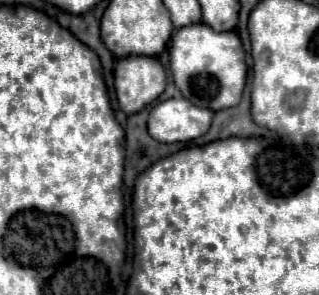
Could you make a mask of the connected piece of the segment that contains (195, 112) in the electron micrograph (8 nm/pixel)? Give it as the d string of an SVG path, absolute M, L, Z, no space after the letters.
M165 99L157 103L147 119L147 131L155 141L191 141L207 133L213 111L199 109L187 99Z

